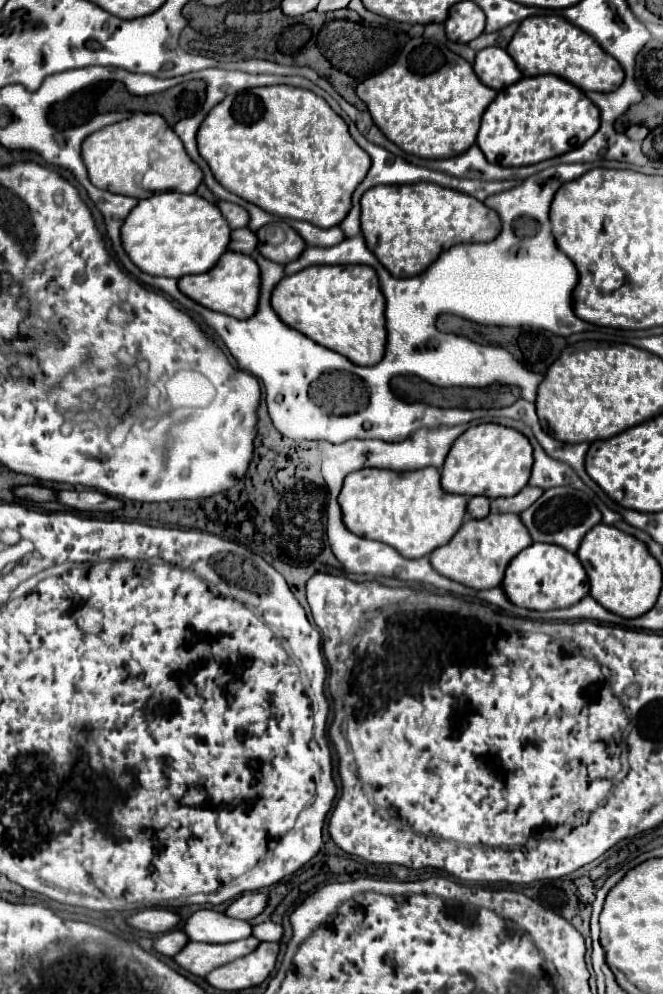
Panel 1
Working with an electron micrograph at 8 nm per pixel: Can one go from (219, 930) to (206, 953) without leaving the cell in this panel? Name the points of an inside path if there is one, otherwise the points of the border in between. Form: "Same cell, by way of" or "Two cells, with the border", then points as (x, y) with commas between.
Two cells, with the border (191, 941), (227, 944), (230, 942), (237, 942), (238, 940), (245, 940), (246, 938), (249, 938), (253, 935)

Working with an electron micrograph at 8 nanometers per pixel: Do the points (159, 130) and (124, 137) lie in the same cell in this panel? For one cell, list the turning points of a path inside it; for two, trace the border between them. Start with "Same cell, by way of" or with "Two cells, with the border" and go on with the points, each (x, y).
Same cell, by way of (143, 140)

